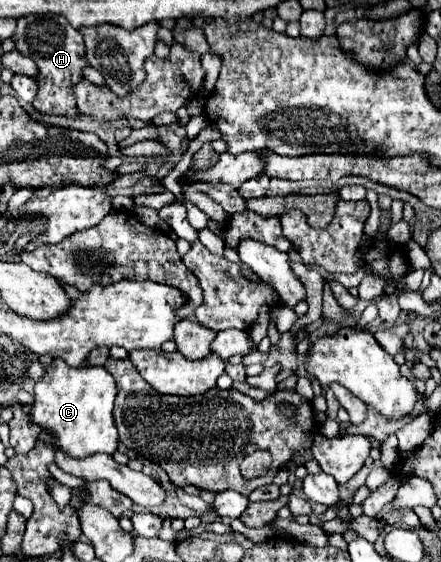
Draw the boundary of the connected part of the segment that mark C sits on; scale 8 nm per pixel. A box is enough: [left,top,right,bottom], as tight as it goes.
[32,361,118,457]

